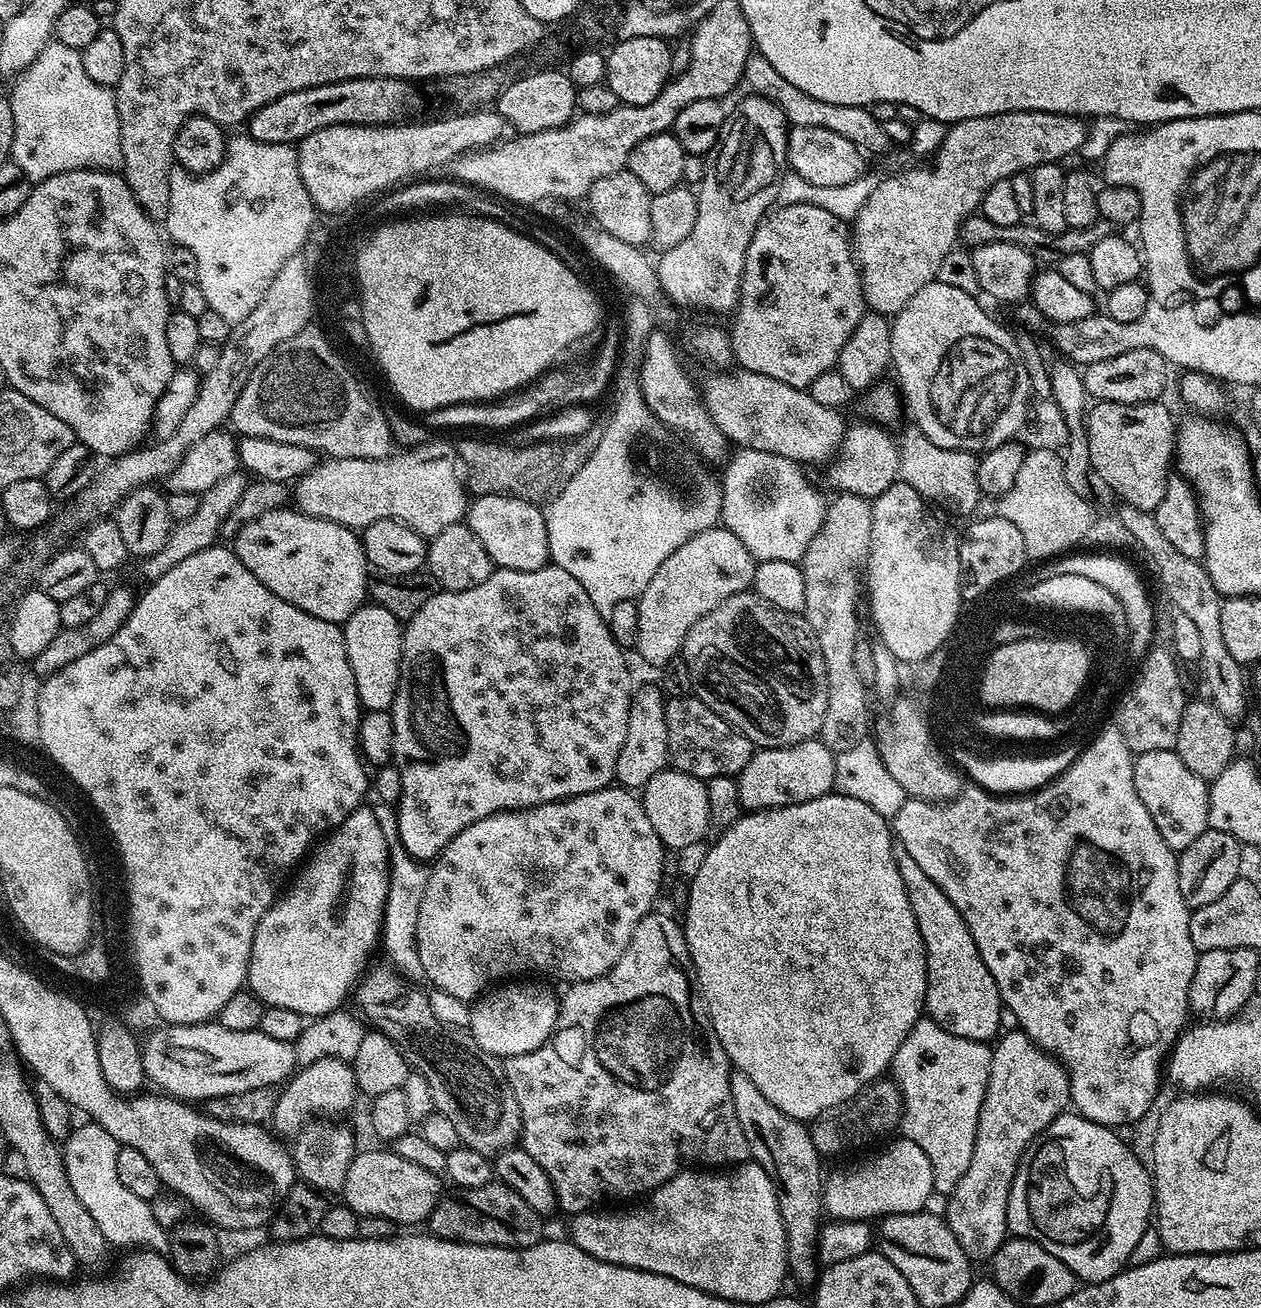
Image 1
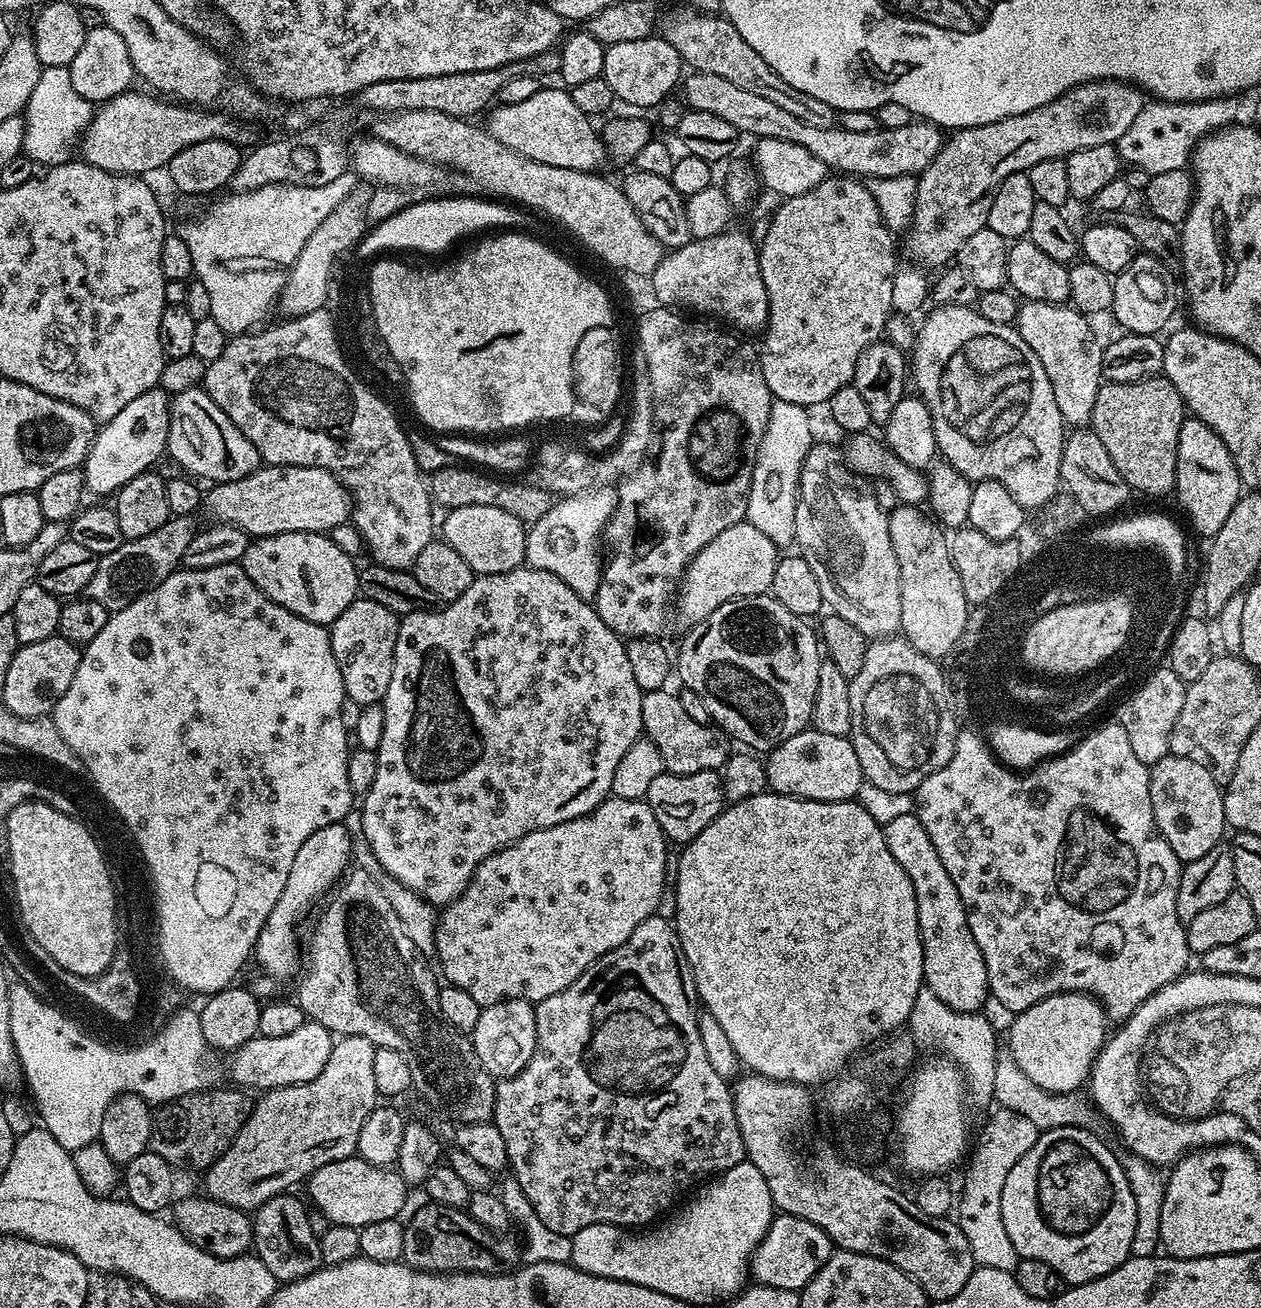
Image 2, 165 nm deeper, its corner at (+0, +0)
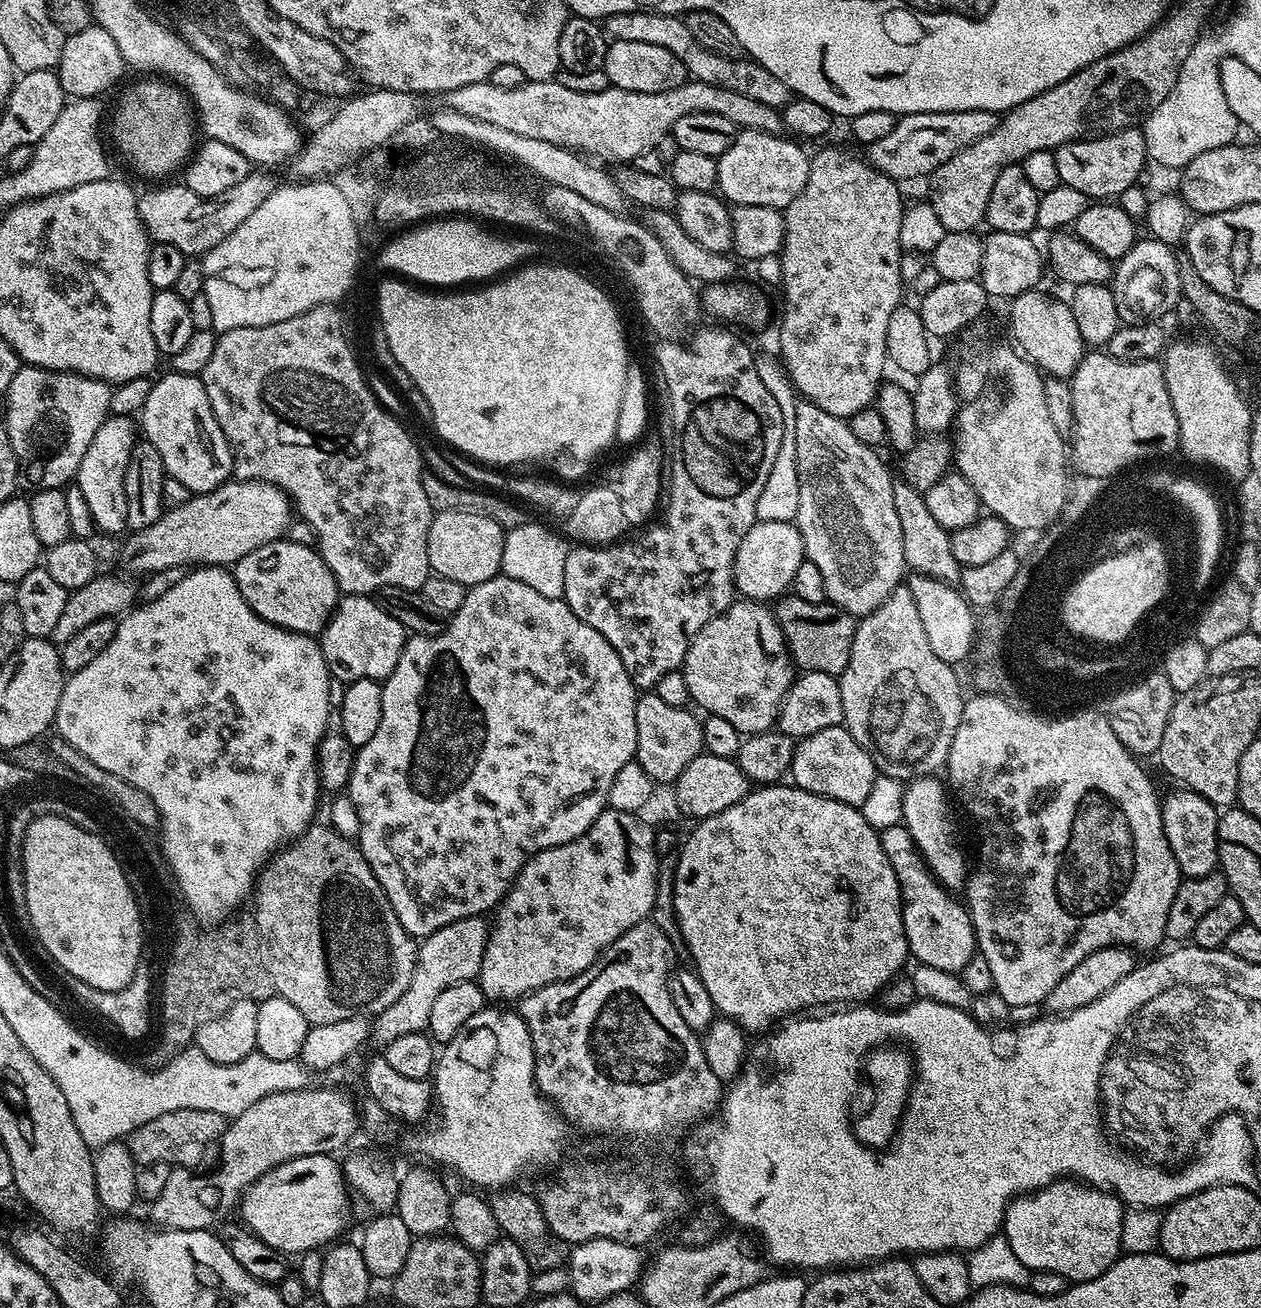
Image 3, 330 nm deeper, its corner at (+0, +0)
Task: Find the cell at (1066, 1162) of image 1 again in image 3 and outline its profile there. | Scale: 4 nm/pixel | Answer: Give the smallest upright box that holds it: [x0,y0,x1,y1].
[1002,1178,1126,1282]

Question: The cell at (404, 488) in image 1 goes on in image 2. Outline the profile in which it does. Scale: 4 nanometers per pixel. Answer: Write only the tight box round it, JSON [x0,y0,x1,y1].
[202,464,352,537]

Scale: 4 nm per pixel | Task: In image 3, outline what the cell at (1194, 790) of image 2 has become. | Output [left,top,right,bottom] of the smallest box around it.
[1160,786,1220,878]

